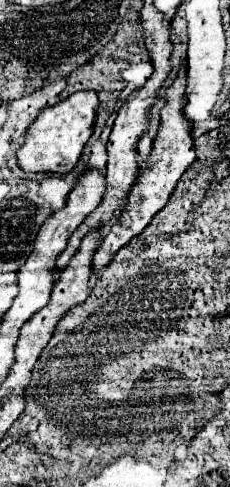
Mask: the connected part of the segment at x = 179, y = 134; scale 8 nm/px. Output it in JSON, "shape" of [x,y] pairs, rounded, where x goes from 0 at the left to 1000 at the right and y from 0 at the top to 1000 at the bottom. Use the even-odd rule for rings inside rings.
{"shape":[[[804,129],[787,133],[761,166],[743,179],[726,179],[717,191],[717,216],[700,224],[700,248],[691,248],[691,269],[683,281],[665,290],[657,314],[630,331],[622,351],[596,359],[587,380],[570,384],[570,396],[552,405],[543,425],[526,429],[526,441],[509,450],[500,462],[483,462],[465,487],[448,487],[439,507],[413,520],[413,561],[439,556],[439,548],[457,548],[491,524],[526,511],[526,503],[552,503],[587,483],[604,483],[657,454],[657,446],[717,425],[726,409],[743,405],[778,363],[813,351],[813,343],[848,331],[848,298],[839,298],[839,281],[830,281],[830,253],[804,240],[804,191],[813,191],[813,138]]]}

